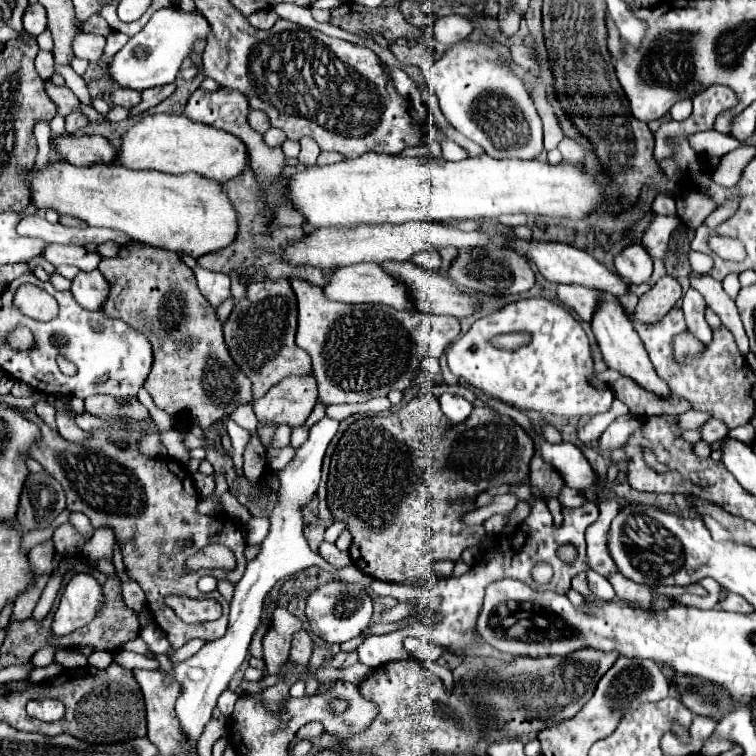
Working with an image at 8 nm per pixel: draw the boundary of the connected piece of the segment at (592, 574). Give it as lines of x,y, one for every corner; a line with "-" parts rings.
588,571
586,577
588,577
588,587
596,595
596,599
606,599
608,601
608,599
616,597
616,593
614,593
614,589
612,589
612,585
606,577
602,577
596,571

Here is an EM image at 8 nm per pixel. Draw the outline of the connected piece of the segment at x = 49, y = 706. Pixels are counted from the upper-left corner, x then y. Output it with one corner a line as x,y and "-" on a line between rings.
50,701
50,703
28,703
26,705
26,713
32,719
40,719
40,721
58,721
62,719
62,715
66,713
66,707
62,701

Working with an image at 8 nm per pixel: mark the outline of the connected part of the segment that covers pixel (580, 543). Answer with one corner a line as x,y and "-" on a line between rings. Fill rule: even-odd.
542,499
530,500
532,511
530,515
522,521
512,537
508,539
508,543
504,547
498,547
494,553
486,553
482,555
476,565
470,567
470,571
458,579
438,579
432,581
428,585
420,585
418,589
406,587
406,585
392,585
392,583
384,583
384,581
376,581
374,583
374,593
382,595
382,593
390,593
392,597
396,597
398,601
406,601
406,599
416,599
416,613
424,615
418,623
410,625
412,635
418,633
428,633
432,635
430,639
436,645
442,645
446,649
464,649
464,645
472,643
474,639
474,623
478,617
478,611
482,607
482,599
484,599
484,589
490,585
490,581
502,579
502,577
514,577
520,579
524,583
528,583
530,587
538,589
538,587
546,587
550,591
556,593
566,593
566,589
570,587
570,579
574,575
578,575
580,571
586,571
586,543
584,543
584,531
588,529
588,525
592,525
598,519
598,507
596,503
584,503
578,509
562,509
564,515
564,523
560,527
556,527
552,523
552,515
548,511
546,501
-
562,545
572,545
576,549
576,559
572,563
564,563
558,557
558,549
-
536,563
550,563
554,569
554,577
550,583
540,585
532,579
532,569
-
432,613
438,613
440,619
432,625
432,629
428,627
432,621

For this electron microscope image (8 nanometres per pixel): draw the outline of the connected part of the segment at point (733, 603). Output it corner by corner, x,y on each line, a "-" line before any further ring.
726,593
726,597
716,607
718,609
726,609
726,611
738,611
738,613
750,613
750,611
754,611
740,595
734,595
734,593

